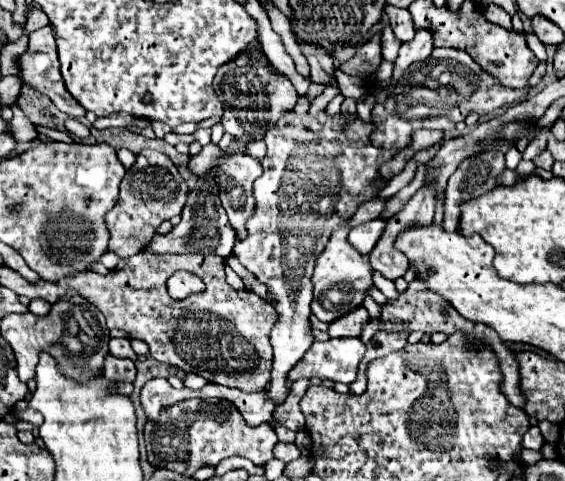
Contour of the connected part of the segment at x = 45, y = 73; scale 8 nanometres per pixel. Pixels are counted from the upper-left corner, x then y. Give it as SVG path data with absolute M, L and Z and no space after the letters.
M48 25L48 27L42 27L38 31L32 33L30 37L30 43L26 47L26 51L18 57L18 79L22 85L28 85L44 95L48 95L52 99L52 103L64 111L68 117L84 117L86 109L78 105L78 101L66 91L66 85L62 81L62 75L60 72L60 61L58 59L58 53L56 53L56 39L54 39L54 27Z

